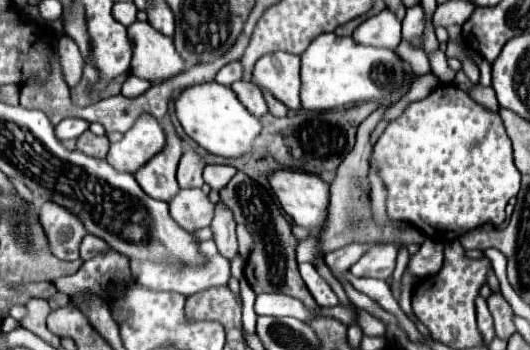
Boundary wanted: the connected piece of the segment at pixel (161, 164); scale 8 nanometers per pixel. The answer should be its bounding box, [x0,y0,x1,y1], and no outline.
[134,123,182,201]

